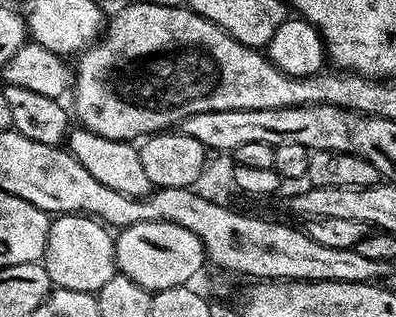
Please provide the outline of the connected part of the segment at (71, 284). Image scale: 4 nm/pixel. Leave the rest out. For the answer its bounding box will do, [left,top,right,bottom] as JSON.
[43,213,119,294]

